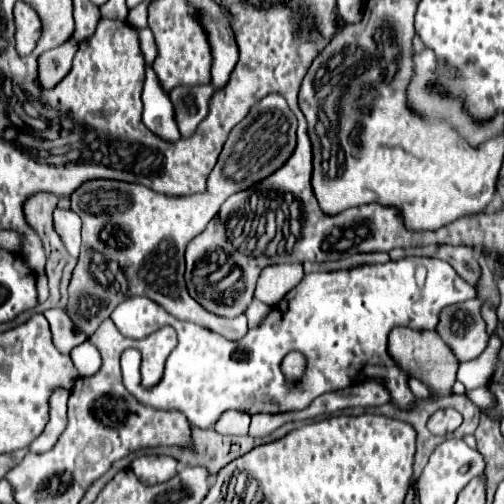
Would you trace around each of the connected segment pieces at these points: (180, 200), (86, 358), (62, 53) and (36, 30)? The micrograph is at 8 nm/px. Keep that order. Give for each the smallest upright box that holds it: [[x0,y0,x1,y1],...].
[[68,94,302,340],[70,340,102,376],[38,38,78,90],[13,1,42,56]]

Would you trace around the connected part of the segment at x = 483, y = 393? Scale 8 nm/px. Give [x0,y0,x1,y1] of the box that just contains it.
[465,386,496,408]

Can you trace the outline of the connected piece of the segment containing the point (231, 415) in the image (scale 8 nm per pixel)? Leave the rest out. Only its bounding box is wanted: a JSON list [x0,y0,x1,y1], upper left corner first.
[214,410,250,436]

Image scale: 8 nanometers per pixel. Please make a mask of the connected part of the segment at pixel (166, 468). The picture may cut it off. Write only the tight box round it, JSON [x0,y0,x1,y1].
[132,456,178,486]

